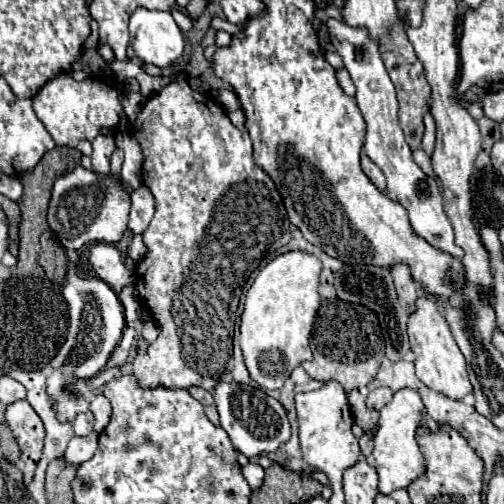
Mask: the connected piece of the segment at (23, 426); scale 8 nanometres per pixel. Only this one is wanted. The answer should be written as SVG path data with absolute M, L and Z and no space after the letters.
M15 401L5 407L5 421L9 423L19 447L21 447L21 461L23 465L23 481L25 487L33 481L33 473L37 461L43 451L43 423L39 415L27 401Z

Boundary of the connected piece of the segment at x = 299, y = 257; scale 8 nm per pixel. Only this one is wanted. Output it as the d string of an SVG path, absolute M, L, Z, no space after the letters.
M289 251L279 257L275 257L271 263L267 263L259 275L255 277L251 289L245 297L245 309L241 315L241 351L245 357L245 365L251 373L251 379L263 387L263 389L281 389L285 379L291 375L291 371L305 359L311 359L309 349L309 335L311 327L317 315L317 309L321 305L319 297L319 275L323 271L323 263L305 251Z

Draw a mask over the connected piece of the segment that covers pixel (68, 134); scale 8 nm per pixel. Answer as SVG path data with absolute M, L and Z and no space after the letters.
M60 74L48 81L35 95L35 113L43 121L45 129L53 137L55 145L59 147L77 147L81 139L93 141L101 129L125 131L121 125L123 119L123 93L117 89L111 77L87 77L85 81L77 83L70 75Z

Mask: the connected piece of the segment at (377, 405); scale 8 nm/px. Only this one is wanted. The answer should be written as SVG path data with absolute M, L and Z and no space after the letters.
M387 387L373 389L373 391L369 393L369 397L367 397L367 407L369 407L369 409L379 411L385 403L389 403L389 399L391 399L391 397L393 397L393 391L391 391L391 389L387 389Z

